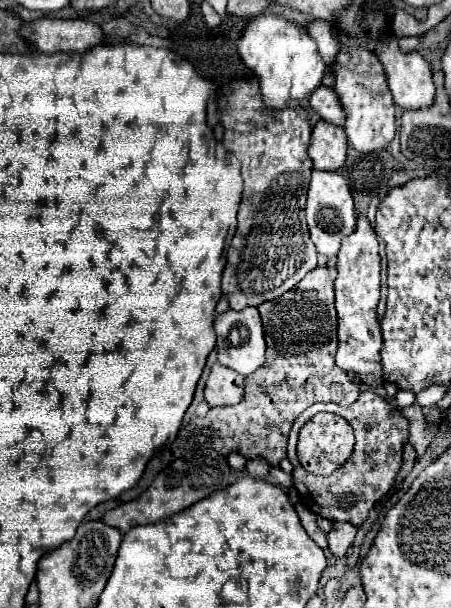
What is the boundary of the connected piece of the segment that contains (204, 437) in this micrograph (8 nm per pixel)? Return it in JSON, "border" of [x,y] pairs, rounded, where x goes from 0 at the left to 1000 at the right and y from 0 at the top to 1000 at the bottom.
{"border":[[[701,439],[656,469],[656,475],[643,475],[612,495],[590,495],[572,505],[585,531],[590,594],[576,607],[568,607],[568,613],[545,620],[541,656],[514,669],[475,669],[457,679],[457,686],[426,686],[395,712],[386,735],[381,732],[344,745],[319,785],[346,788],[346,781],[390,755],[443,765],[452,762],[452,740],[463,738],[492,748],[532,745],[545,755],[581,752],[603,768],[616,768],[634,752],[634,729],[652,686],[692,663],[736,661],[776,668],[794,656],[798,620],[789,620],[789,613],[758,610],[741,597],[749,574],[736,475],[741,459],[745,442]]]}

